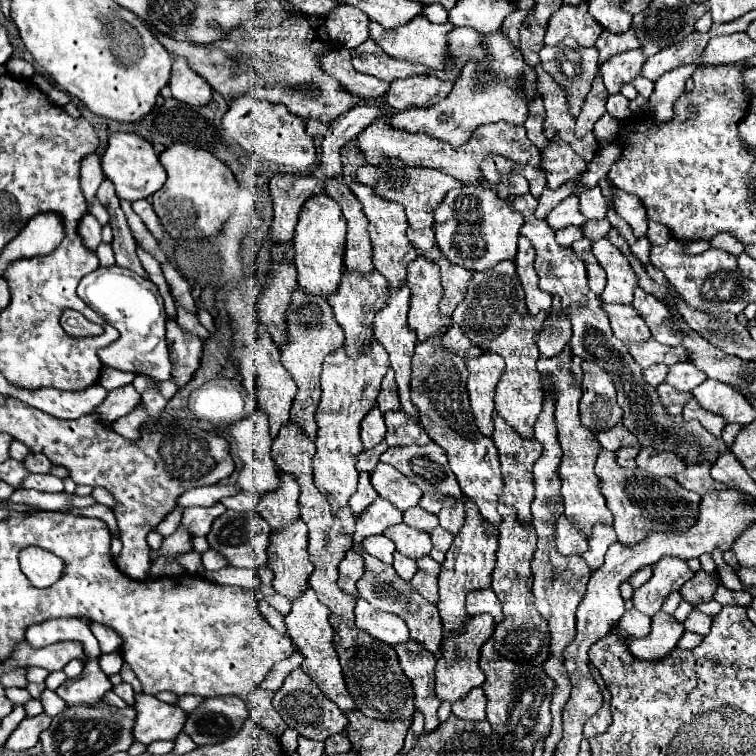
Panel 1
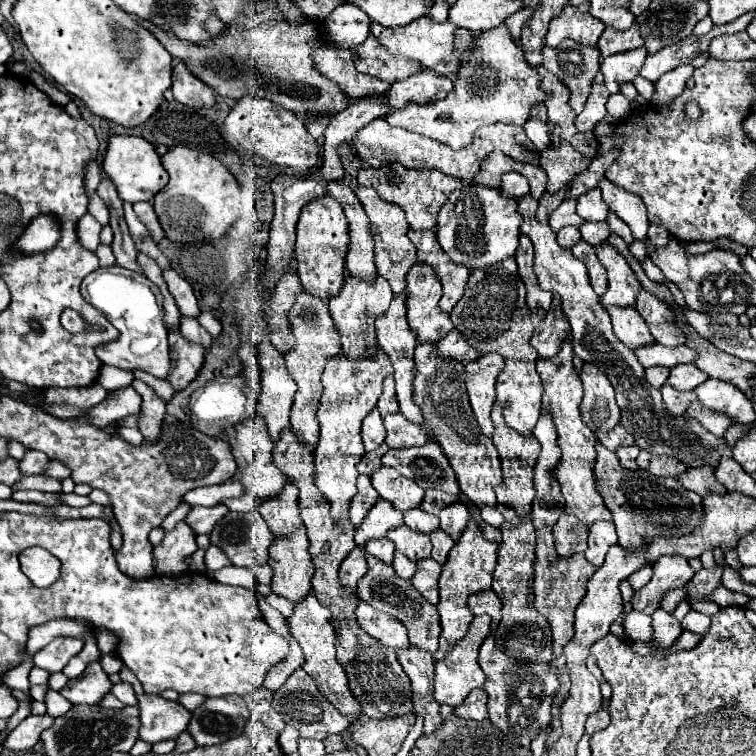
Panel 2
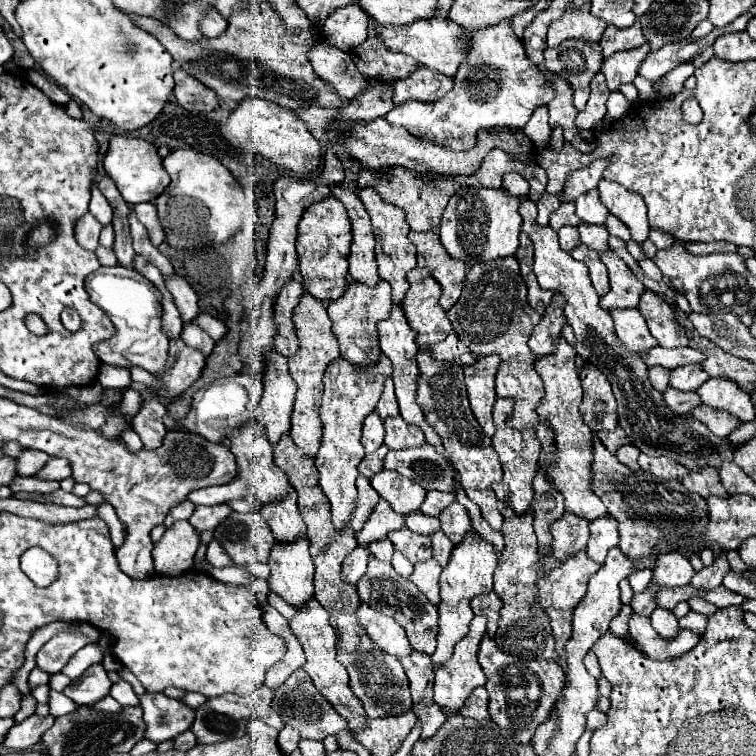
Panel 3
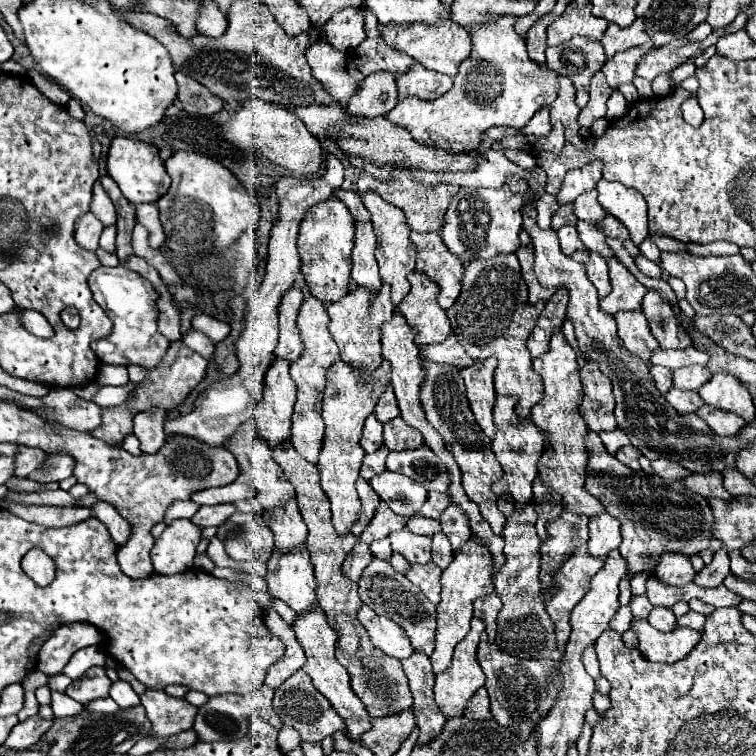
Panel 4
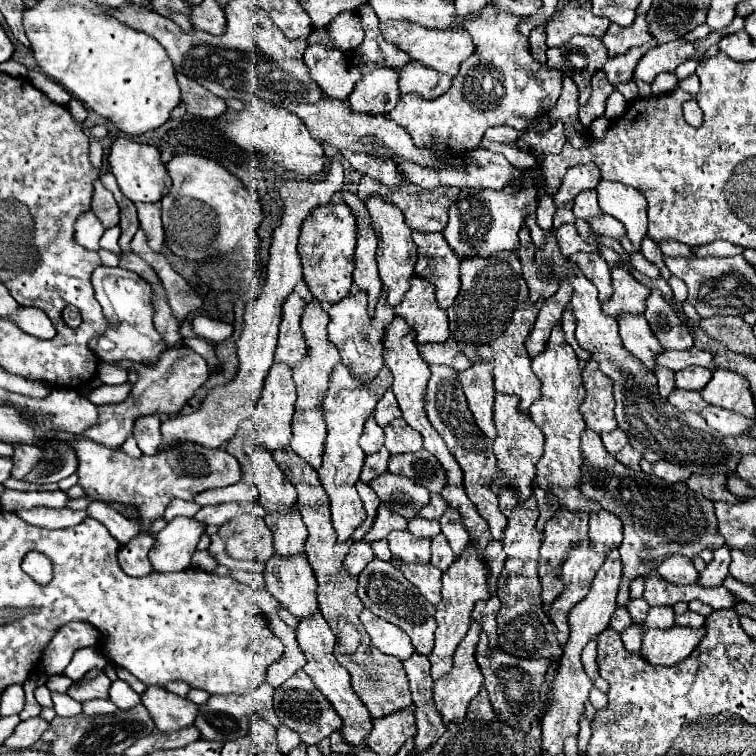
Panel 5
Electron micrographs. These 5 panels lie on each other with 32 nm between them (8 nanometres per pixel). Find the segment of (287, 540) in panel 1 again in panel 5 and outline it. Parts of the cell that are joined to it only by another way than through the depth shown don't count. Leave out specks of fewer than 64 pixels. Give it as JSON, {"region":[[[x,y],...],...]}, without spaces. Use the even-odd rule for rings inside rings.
{"region":[[[274,556],[264,570],[266,590],[298,620],[306,620],[318,612],[316,578],[306,556],[282,560]]]}

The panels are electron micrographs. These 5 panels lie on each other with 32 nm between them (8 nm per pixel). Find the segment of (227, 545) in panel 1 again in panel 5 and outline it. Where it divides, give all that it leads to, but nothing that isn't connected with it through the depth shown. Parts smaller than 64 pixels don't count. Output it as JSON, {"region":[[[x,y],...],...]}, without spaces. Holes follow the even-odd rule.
{"region":[[[242,514],[230,520],[230,524],[220,526],[220,538],[226,544],[226,552],[238,560],[258,560],[266,562],[274,556],[272,532],[260,516]]]}

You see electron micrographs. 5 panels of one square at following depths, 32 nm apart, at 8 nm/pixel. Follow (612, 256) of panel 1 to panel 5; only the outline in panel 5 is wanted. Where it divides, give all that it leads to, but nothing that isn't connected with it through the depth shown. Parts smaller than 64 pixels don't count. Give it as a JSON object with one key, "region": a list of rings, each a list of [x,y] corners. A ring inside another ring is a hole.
{"region":[[[612,268],[612,284],[614,296],[602,304],[604,314],[618,318],[622,314],[642,314],[646,310],[650,288],[642,286],[630,272],[624,268]]]}

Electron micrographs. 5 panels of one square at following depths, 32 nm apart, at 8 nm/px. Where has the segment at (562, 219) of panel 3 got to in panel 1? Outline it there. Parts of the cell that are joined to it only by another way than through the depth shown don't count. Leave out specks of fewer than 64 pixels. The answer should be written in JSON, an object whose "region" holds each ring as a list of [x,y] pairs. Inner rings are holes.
{"region":[[[568,196],[548,214],[548,224],[552,230],[560,230],[566,226],[582,226],[586,218],[578,210],[578,196]]]}

